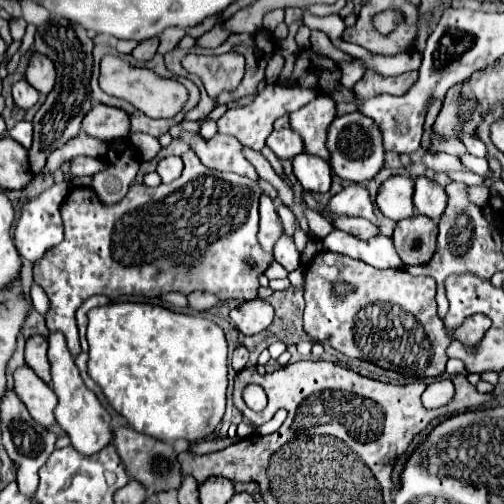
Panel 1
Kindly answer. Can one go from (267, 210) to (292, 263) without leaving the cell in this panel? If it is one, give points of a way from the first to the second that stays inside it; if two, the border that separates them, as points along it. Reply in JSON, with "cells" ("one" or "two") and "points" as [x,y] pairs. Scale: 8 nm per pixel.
{"cells":"two","points":[[273,253],[274,244],[276,244],[276,240],[278,240],[279,235],[281,235],[283,231]]}

